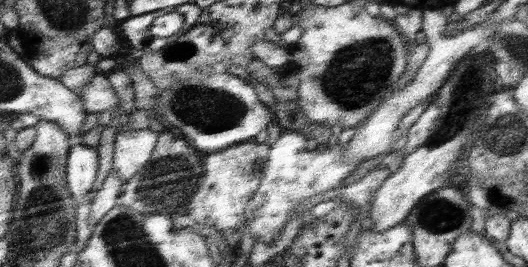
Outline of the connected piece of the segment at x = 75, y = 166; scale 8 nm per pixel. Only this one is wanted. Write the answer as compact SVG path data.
M74 141L67 156L67 185L72 196L82 199L87 195L98 172L98 151L95 147Z

